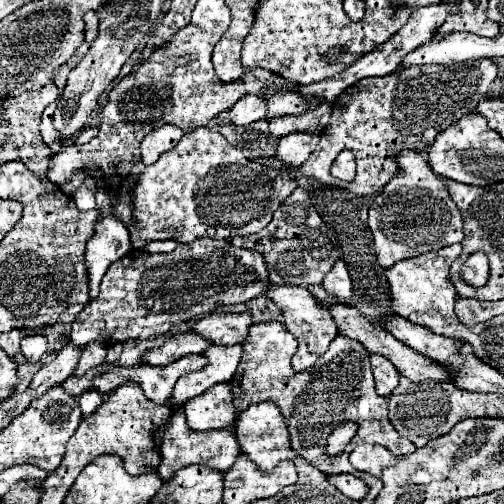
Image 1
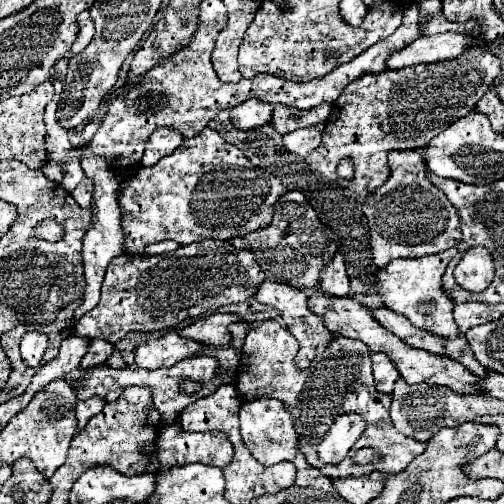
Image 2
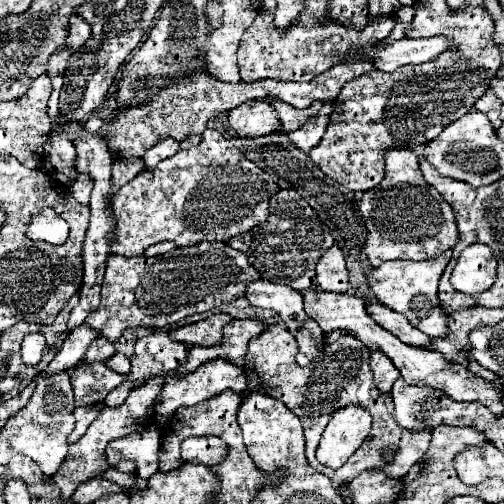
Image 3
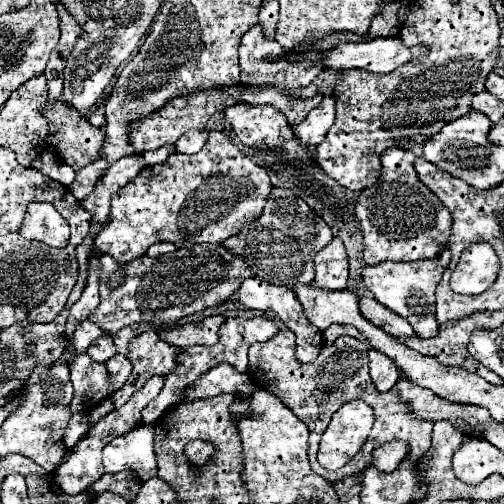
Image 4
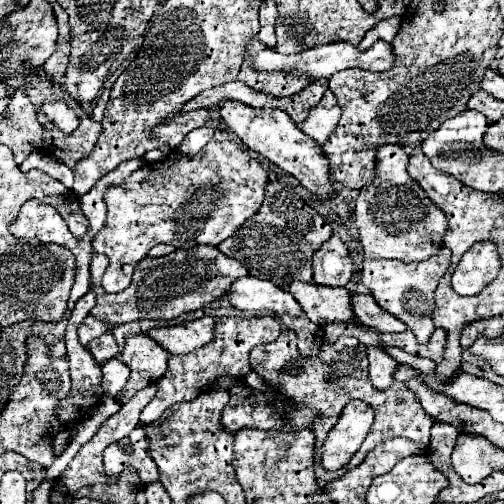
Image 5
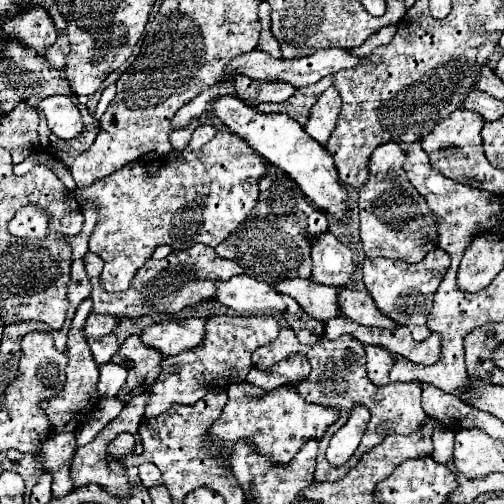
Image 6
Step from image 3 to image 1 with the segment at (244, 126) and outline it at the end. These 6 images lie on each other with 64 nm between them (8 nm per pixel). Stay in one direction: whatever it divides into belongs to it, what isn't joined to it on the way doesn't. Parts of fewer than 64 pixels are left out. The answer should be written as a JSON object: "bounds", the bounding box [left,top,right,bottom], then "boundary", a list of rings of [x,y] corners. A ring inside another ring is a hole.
{"bounds":[230,94,266,126],"boundary":[[[254,94],[242,96],[232,108],[230,108],[230,120],[238,126],[246,126],[254,120],[260,120],[266,116],[266,104],[262,98]]]}

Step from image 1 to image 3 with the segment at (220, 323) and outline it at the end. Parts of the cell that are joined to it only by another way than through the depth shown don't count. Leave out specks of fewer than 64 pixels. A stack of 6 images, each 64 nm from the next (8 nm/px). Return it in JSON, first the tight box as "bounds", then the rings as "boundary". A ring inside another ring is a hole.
{"bounds":[170,314,232,346],"boundary":[[[216,314],[210,316],[206,320],[200,320],[196,324],[188,324],[182,328],[176,328],[174,332],[170,332],[172,338],[184,342],[184,344],[198,344],[198,346],[216,346],[224,340],[222,328],[232,320],[232,316],[228,314]]]}

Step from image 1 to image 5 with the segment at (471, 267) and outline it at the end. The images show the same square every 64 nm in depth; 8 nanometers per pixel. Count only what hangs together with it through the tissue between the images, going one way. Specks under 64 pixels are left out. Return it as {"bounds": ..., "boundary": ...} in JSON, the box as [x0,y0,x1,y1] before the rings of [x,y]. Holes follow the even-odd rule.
{"bounds":[452,242,500,294],"boundary":[[[476,242],[470,246],[452,274],[452,288],[456,294],[480,294],[498,274],[500,256],[492,242]]]}

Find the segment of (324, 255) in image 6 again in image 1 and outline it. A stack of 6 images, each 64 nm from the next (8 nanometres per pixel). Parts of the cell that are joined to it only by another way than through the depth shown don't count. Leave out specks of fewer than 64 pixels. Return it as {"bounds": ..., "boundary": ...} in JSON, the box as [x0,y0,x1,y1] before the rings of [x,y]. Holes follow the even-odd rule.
{"bounds":[322,260,354,302],"boundary":[[[338,260],[334,264],[334,268],[324,276],[324,282],[322,282],[324,290],[336,298],[340,298],[340,302],[350,302],[354,290],[352,290],[352,278],[346,270],[346,264],[342,260]]]}

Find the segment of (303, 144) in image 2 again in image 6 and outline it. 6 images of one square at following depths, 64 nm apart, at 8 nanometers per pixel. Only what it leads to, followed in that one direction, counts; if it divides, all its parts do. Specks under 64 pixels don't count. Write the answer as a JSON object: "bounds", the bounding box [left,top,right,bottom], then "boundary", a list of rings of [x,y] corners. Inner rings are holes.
{"bounds":[304,88,342,146],"boundary":[[[330,88],[310,108],[308,124],[304,126],[304,130],[322,146],[328,142],[332,130],[336,128],[336,122],[340,116],[340,104],[342,104],[342,100],[340,100],[336,88]]]}

